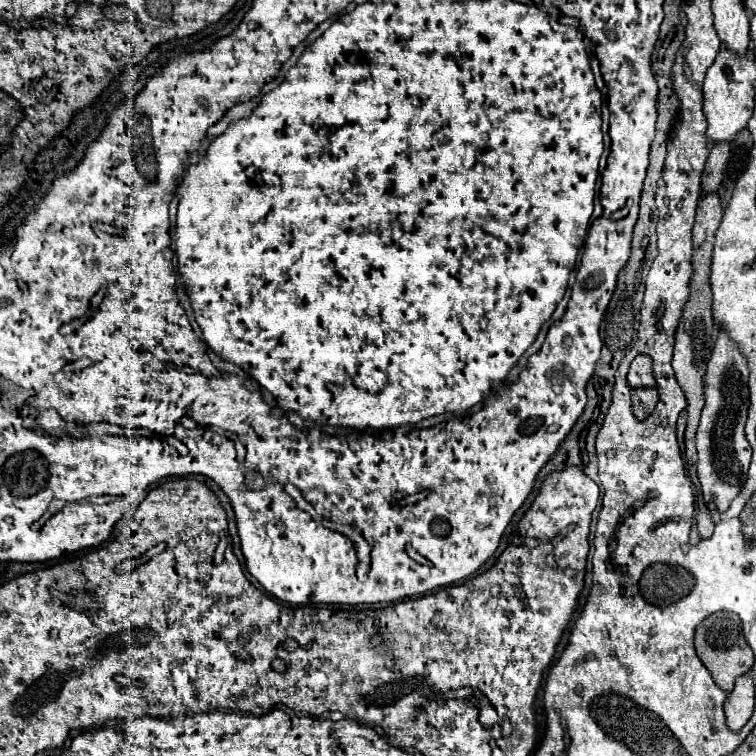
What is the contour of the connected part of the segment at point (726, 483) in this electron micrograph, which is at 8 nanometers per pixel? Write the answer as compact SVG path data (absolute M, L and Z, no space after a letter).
M721 330L711 360L707 362L705 408L701 412L697 428L697 476L701 482L703 500L715 506L715 510L719 512L725 512L731 500L739 494L751 462L751 446L743 432L749 408L747 374L747 362L743 362L743 356L739 354L739 350L735 350L731 338L727 338L727 334L723 334Z

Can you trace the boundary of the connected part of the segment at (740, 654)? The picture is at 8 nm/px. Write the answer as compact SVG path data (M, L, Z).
M715 612L707 616L695 630L695 650L697 650L699 660L711 672L715 684L725 692L731 692L735 678L749 672L753 666L753 652L743 638L741 620L733 612Z

